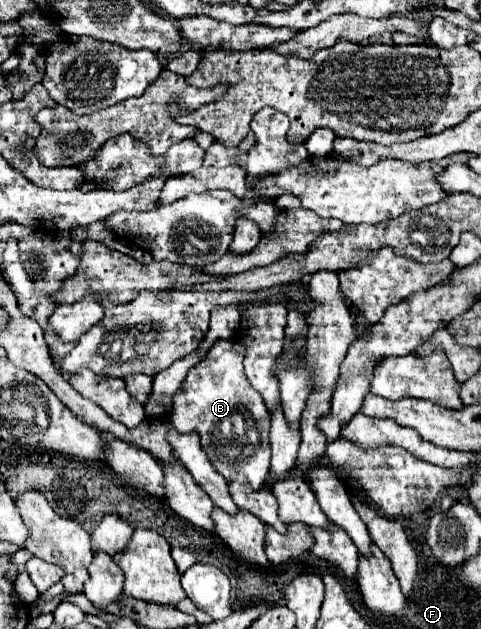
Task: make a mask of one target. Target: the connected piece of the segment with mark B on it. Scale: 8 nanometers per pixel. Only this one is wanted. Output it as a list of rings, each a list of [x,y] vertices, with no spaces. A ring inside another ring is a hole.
[[[217,341],[209,349],[209,359],[201,363],[201,371],[189,369],[187,379],[173,397],[171,423],[179,433],[199,433],[205,455],[227,481],[245,477],[251,489],[265,487],[271,457],[271,415],[243,373],[243,347],[231,347],[231,341]]]

